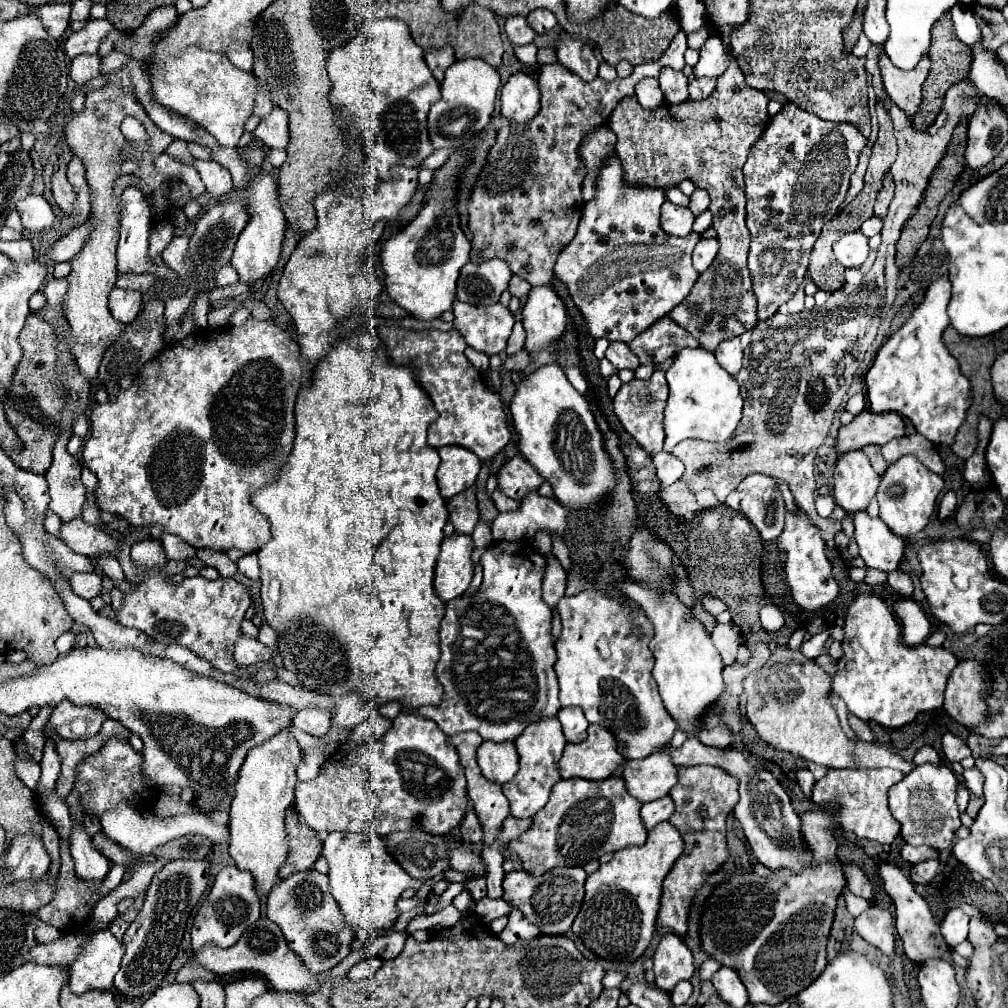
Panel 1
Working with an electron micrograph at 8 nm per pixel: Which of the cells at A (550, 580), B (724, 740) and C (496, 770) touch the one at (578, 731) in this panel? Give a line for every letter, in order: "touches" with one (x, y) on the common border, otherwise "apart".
A: apart
B: apart
C: apart

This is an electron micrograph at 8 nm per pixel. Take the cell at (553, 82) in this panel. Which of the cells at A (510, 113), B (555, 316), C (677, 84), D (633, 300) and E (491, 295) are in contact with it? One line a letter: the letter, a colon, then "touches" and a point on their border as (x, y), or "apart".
A: touches (535, 114)
B: touches (541, 285)
C: touches (669, 67)
D: touches (570, 241)
E: touches (492, 259)

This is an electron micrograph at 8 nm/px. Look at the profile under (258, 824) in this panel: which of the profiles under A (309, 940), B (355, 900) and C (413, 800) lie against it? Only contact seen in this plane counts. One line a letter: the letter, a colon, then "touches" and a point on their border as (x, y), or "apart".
A: touches (270, 891)
B: apart
C: touches (293, 793)

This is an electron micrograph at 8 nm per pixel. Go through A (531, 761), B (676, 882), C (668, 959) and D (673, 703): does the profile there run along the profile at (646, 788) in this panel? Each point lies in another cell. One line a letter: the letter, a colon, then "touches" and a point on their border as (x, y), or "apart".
A: apart
B: touches (677, 781)
C: apart
D: apart

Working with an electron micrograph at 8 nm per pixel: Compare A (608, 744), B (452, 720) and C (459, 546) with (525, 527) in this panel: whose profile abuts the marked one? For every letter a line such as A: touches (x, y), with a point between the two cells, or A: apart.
A: apart
B: touches (511, 541)
C: apart

